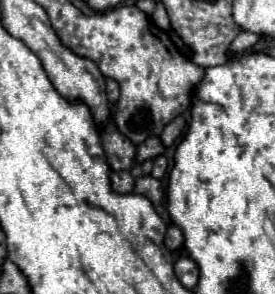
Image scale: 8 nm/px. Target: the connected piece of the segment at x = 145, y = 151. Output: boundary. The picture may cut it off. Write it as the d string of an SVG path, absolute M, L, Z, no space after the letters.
M152 136L144 144L138 144L136 146L136 164L142 164L146 160L154 160L162 152L164 152L164 146L162 146L160 138L158 136Z

